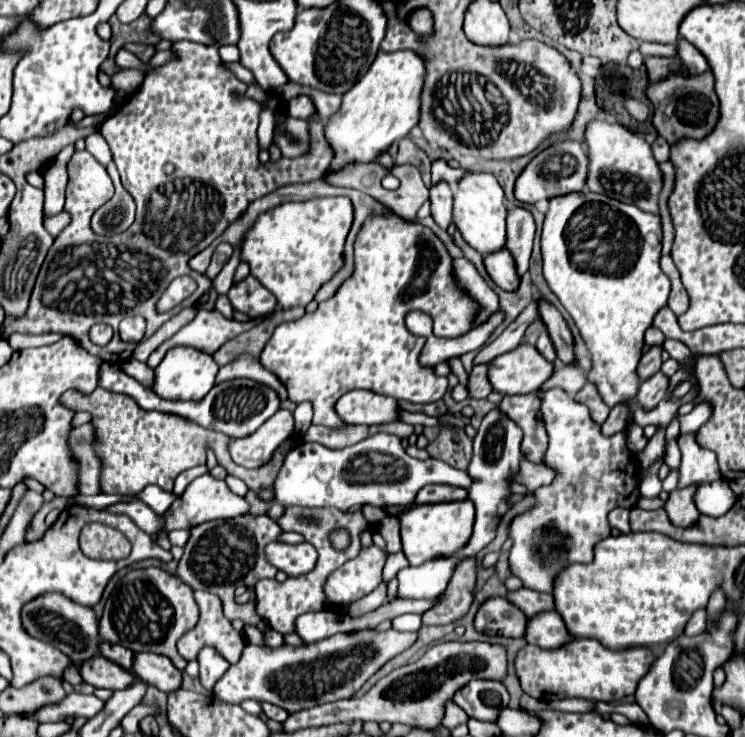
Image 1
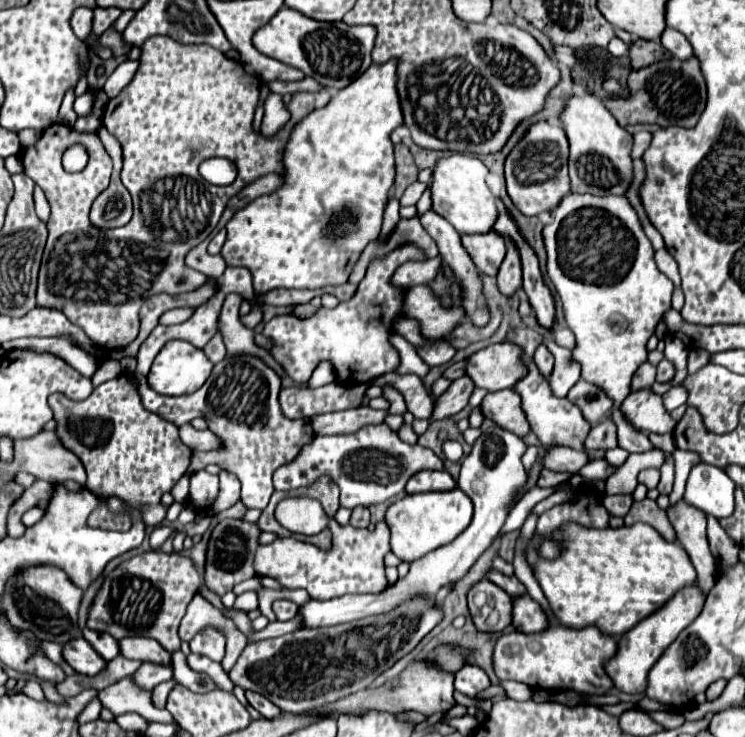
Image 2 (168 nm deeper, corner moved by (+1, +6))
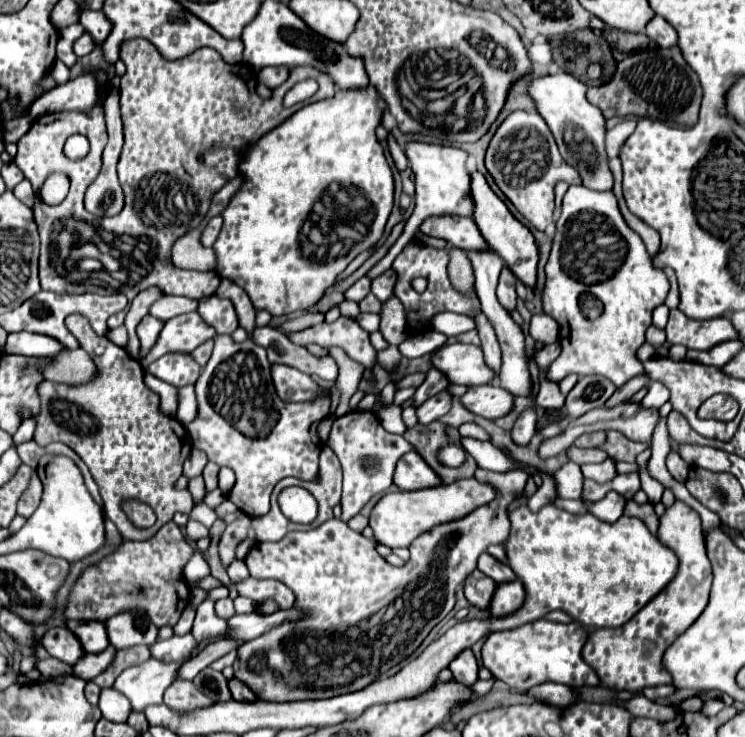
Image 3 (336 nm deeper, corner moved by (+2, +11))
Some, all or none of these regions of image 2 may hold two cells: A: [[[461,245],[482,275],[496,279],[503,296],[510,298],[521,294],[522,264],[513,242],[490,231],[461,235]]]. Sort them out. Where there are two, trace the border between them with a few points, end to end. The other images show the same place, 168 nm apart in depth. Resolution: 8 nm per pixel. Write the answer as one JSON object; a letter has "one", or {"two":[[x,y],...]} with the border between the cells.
{"A":{"two":[[505,239],[505,255],[498,267],[495,278]]}}

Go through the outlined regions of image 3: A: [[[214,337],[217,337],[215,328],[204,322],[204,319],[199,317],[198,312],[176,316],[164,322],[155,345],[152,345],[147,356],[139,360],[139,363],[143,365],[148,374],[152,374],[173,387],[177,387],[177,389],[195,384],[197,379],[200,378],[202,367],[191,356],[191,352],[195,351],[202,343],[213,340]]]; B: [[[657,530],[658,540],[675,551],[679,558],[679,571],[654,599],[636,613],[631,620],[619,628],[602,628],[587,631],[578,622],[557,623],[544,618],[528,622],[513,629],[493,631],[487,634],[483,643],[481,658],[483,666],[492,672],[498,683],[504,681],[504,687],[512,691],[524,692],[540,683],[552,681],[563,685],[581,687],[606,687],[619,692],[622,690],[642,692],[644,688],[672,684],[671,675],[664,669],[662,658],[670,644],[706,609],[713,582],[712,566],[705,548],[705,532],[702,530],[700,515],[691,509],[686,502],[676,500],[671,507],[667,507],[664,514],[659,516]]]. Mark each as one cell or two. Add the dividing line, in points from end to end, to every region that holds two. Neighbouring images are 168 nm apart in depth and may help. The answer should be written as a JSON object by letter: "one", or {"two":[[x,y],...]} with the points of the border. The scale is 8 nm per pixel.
{"A":{"two":[[190,353],[180,351],[166,352],[145,368]]},"B":{"two":[[589,631],[580,649],[581,658],[595,672],[601,683]]}}

